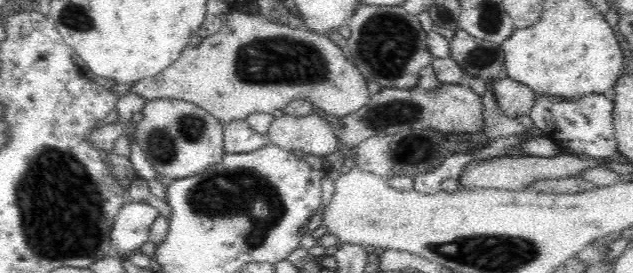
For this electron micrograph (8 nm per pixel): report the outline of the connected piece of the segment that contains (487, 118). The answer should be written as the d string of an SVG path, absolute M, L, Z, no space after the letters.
M493 79L485 81L485 92L481 96L483 104L483 133L493 140L497 137L511 136L525 133L524 126L516 119L511 119L503 115L503 110L499 107L494 92L492 91Z

